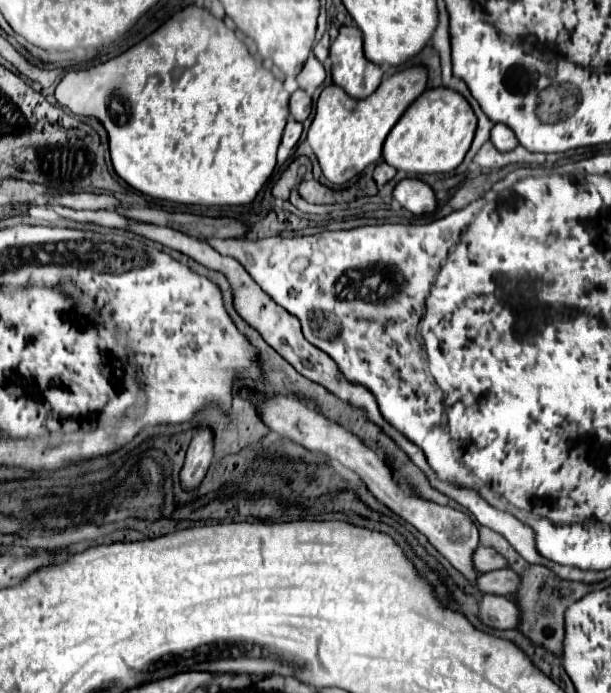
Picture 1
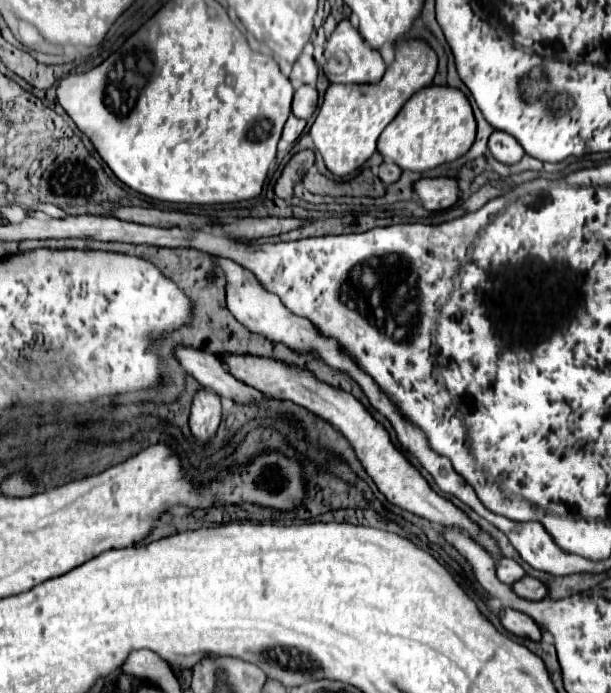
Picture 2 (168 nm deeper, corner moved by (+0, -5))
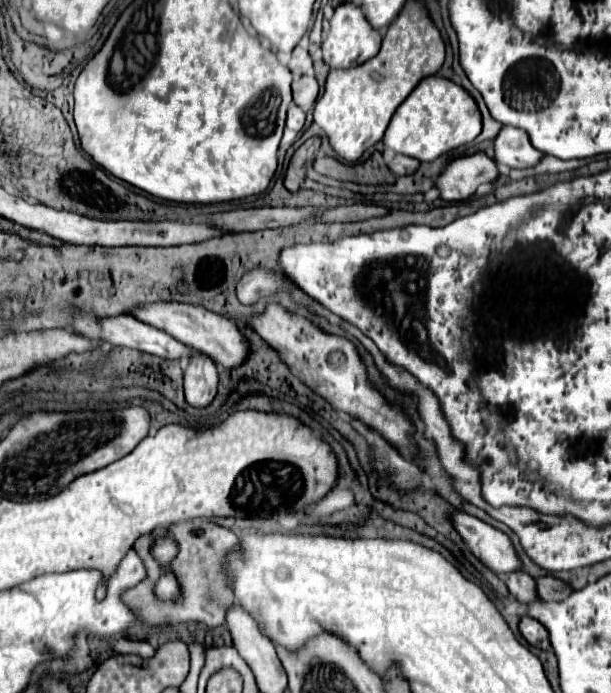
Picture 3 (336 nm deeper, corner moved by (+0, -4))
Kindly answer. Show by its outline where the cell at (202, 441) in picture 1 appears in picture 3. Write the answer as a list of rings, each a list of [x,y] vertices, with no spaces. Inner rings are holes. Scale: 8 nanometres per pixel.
[[[197,353],[193,359],[189,359],[189,365],[185,367],[185,399],[195,409],[205,409],[213,403],[217,395],[217,365]]]

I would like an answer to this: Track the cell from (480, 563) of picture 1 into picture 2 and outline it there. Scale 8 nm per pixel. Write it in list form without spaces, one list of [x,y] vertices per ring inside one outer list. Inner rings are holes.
[[[499,558],[497,560],[497,578],[503,582],[503,584],[515,584],[517,580],[521,580],[525,576],[523,568],[511,560],[511,558]]]

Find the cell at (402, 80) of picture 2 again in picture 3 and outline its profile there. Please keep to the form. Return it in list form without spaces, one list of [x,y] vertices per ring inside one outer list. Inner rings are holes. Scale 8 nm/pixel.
[[[413,1],[411,5],[407,5],[401,11],[401,15],[387,29],[381,51],[375,59],[371,59],[369,63],[365,63],[361,67],[355,67],[353,71],[329,71],[329,77],[325,83],[325,93],[315,103],[313,117],[315,117],[315,123],[325,131],[325,135],[327,135],[331,147],[335,149],[335,153],[339,155],[339,159],[343,163],[355,163],[365,153],[365,149],[369,149],[371,145],[381,141],[395,109],[407,99],[407,95],[419,85],[421,79],[425,79],[429,75],[437,75],[437,71],[443,65],[443,59],[445,59],[445,43],[439,35],[439,29],[433,25],[433,21],[429,19],[423,5]]]

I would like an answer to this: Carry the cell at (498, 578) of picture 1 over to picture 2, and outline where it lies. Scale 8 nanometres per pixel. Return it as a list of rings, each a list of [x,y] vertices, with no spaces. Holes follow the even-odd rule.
[[[523,576],[517,584],[513,584],[513,590],[527,600],[543,600],[549,594],[549,588],[545,588],[541,580],[531,576]]]

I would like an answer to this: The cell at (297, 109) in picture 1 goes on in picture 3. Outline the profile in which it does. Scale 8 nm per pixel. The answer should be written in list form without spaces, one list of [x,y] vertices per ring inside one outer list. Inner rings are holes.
[[[303,75],[293,83],[293,101],[295,105],[299,105],[303,111],[309,111],[317,99],[319,87],[317,87],[317,79]]]

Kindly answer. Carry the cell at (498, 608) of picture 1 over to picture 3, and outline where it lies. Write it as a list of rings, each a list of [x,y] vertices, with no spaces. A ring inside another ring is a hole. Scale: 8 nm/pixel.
[[[523,615],[519,619],[519,631],[527,639],[529,645],[539,647],[539,649],[549,649],[549,633],[545,631],[545,627],[539,621]]]

